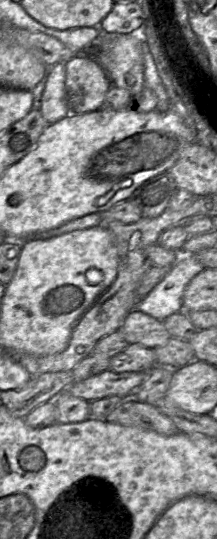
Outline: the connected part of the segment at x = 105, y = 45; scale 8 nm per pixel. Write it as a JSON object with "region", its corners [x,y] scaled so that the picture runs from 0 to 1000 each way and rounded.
{"region":[[[664,43],[631,54],[590,63],[502,61],[475,58],[470,95],[456,108],[433,109],[488,134],[516,158],[585,167],[604,176],[641,173],[664,160],[664,119],[654,104],[654,78],[668,74]]]}

